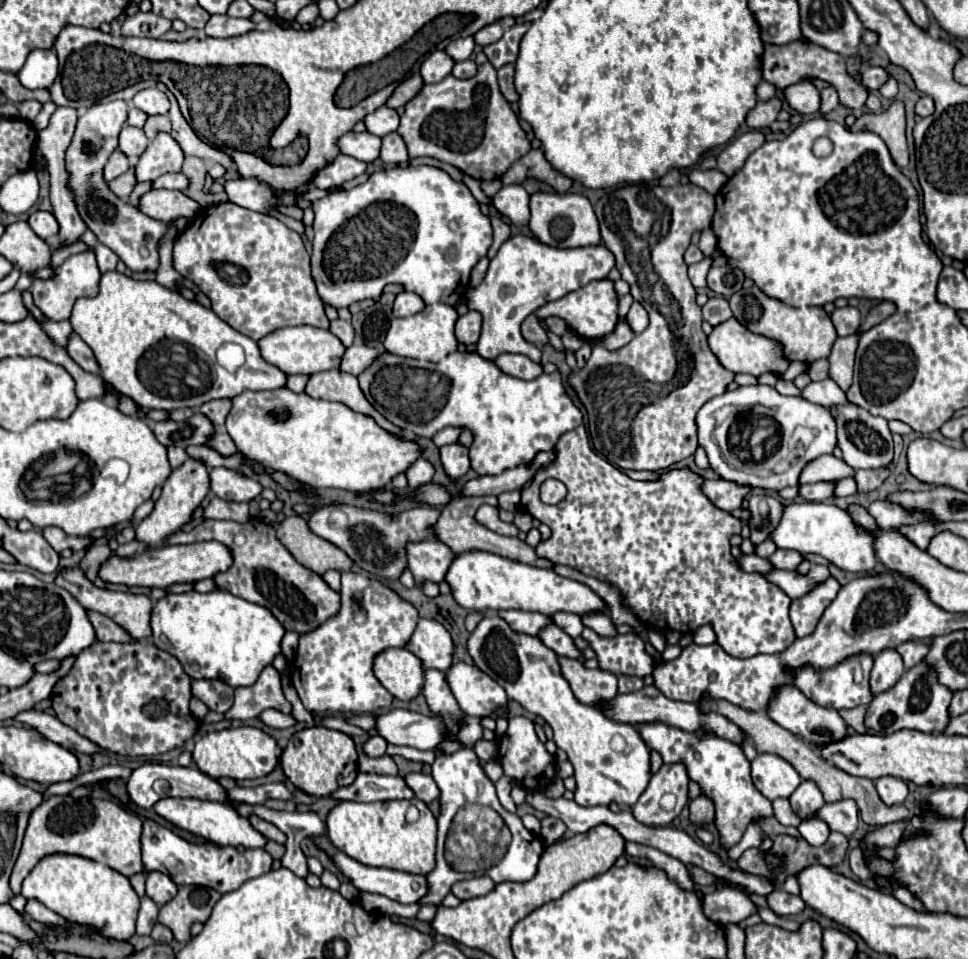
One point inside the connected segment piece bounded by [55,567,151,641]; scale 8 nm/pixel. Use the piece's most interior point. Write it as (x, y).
(132, 612)

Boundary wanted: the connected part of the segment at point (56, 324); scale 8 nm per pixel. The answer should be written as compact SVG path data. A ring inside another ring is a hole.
M29 290L22 291L23 302L31 313L33 319L37 319L37 323L41 325L41 329L49 335L49 339L53 343L57 343L59 347L67 347L69 343L69 335L73 333L73 327L69 321L51 321L49 317L45 317L41 313L41 309L33 303L32 295Z

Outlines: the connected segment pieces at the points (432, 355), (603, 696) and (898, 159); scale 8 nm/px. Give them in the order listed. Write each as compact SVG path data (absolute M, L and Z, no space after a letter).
M427 305L417 315L393 319L393 323L389 325L387 337L383 341L383 347L389 353L401 355L401 357L413 357L413 359L423 359L423 361L441 361L451 351L457 351L457 339L453 333L457 317L459 315L451 305Z
M557 657L561 675L565 675L575 699L579 703L597 707L599 701L613 699L617 695L617 677L601 669L585 669L581 661L569 657Z
M893 101L891 107L883 113L865 113L861 115L851 131L873 131L889 147L893 163L903 169L909 163L909 151L905 141L905 107L901 101Z

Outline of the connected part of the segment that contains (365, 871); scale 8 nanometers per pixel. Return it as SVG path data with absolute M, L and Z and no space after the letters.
M321 835L321 839L311 839L319 849L323 849L331 861L335 863L335 867L359 889L359 891L369 891L369 893L379 893L379 895L385 895L393 901L399 901L399 903L415 903L419 901L425 893L427 893L427 879L423 875L413 875L413 873L405 873L405 871L393 871L393 869L381 869L381 867L369 867L369 865L363 865L359 863L357 859L345 855L343 851L335 849L329 841L327 835Z

